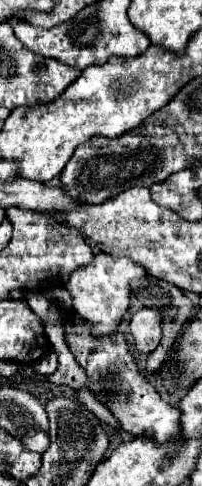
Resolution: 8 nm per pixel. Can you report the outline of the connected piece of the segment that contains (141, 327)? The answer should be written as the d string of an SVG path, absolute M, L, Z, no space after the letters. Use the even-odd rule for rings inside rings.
M141 309L129 323L133 345L139 353L151 353L161 339L161 315L155 309Z

